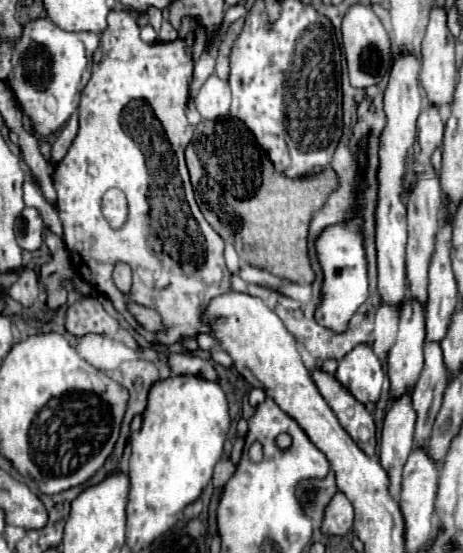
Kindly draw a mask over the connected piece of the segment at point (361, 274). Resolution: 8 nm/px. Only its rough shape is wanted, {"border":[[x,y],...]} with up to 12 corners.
{"border":[[361,219],[317,239],[315,319],[345,331],[369,295]]}

